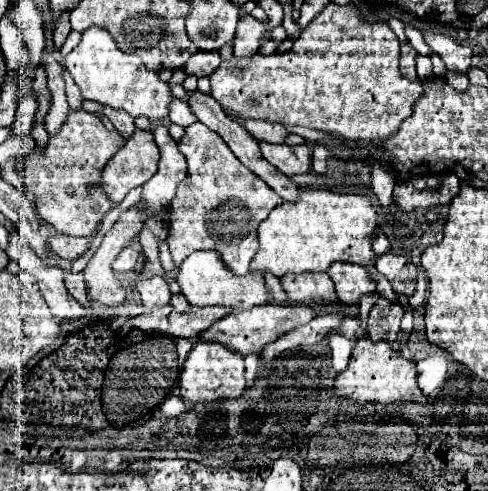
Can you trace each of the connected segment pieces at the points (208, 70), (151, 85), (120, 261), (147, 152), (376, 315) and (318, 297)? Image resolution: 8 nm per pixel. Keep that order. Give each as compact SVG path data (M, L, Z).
M215 50L197 52L187 60L185 70L187 70L187 74L195 74L195 76L211 76L219 68L219 62L221 62L219 52L215 52Z
M91 26L81 34L81 42L67 54L65 66L81 88L85 100L125 110L133 118L147 116L149 120L163 120L167 116L167 104L173 100L169 84L161 82L155 72L147 70L139 56L125 54L101 26Z
M127 246L127 248L115 258L113 270L115 270L115 272L127 272L127 270L131 270L131 268L135 266L137 258L139 258L139 254L137 254L131 246Z
M135 130L127 144L105 166L105 194L119 204L131 188L145 184L147 178L155 174L157 164L159 146L155 146L151 130Z
M379 298L369 312L369 320L367 320L369 338L371 340L387 338L389 342L393 342L397 338L403 314L405 314L405 308L401 304L391 302L387 298Z
M301 272L301 274L285 274L281 278L281 286L293 302L309 304L309 302L333 302L335 288L327 272Z

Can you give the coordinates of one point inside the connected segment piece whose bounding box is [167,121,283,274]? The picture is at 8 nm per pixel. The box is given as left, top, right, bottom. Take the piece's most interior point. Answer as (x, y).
(226, 203)

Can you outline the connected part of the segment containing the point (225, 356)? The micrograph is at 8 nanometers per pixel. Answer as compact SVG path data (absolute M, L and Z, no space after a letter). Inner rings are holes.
M197 338L185 360L185 366L181 370L181 378L179 378L181 398L187 404L195 404L195 402L211 402L217 398L241 396L241 392L245 388L243 372L245 372L245 366L243 366L241 354L229 350L227 346L223 346L219 342L209 342L209 340Z

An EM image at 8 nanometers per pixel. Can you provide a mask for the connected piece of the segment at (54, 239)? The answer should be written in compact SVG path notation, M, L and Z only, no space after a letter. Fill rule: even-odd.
M65 234L51 236L51 252L55 252L59 258L75 260L89 248L89 238L73 238Z

